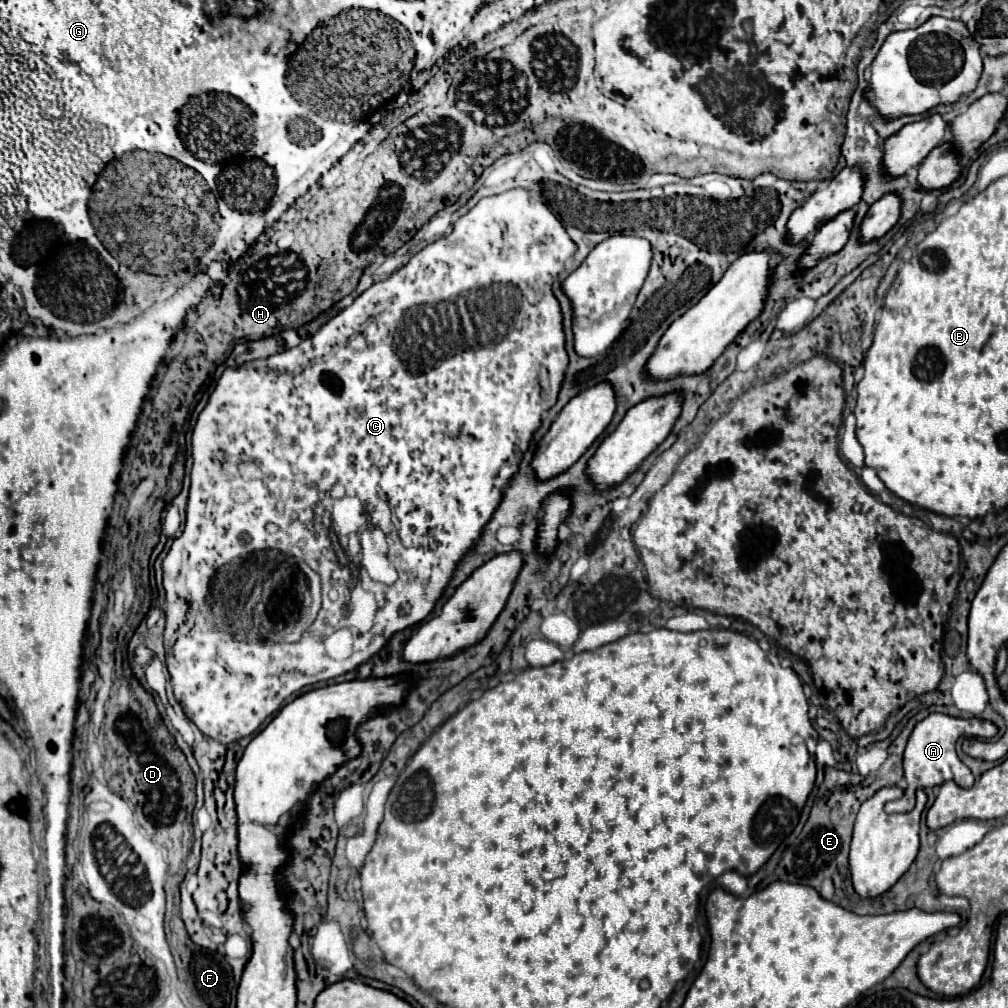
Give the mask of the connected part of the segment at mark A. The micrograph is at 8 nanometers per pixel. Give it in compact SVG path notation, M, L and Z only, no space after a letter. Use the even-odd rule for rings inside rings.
M940 712L928 714L924 720L920 720L914 726L914 730L908 738L906 750L904 750L904 778L908 782L908 786L904 790L904 798L888 802L884 806L884 810L888 814L910 812L916 802L916 798L914 798L916 788L934 788L946 780L954 780L958 786L970 788L974 784L974 776L972 776L970 768L958 760L956 740L962 736L977 736L977 738L988 740L996 736L996 732L998 732L998 728L992 722L982 720L982 718L974 718L974 716L972 718L956 718L956 716L940 714Z

